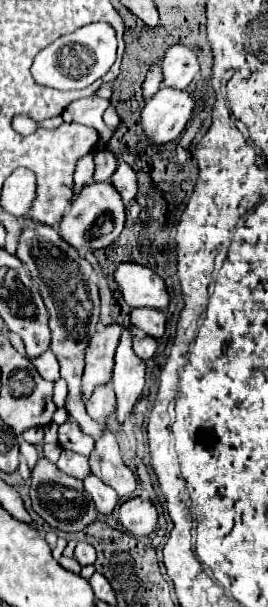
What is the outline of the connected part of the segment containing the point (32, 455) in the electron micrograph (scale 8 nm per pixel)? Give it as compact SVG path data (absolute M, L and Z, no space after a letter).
M21 436L17 437L17 441L19 443L20 460L27 461L27 465L33 467L39 459L35 445L26 442Z

